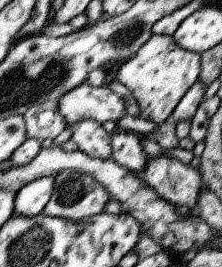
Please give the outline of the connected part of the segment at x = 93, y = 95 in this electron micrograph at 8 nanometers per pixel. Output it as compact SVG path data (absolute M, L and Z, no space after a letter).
M87 82L65 92L57 103L59 114L68 125L81 120L94 120L99 124L113 120L117 123L127 112L125 100L119 94L104 85L93 87Z

